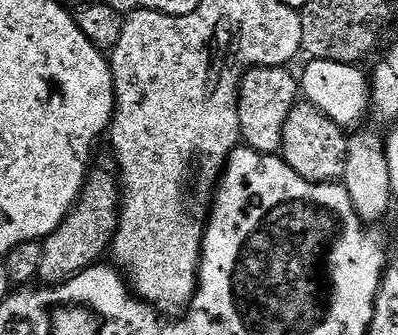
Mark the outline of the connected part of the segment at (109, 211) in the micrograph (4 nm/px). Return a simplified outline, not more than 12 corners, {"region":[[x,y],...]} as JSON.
{"region":[[94,169],[41,242],[37,278],[57,286],[110,247],[119,182]]}

